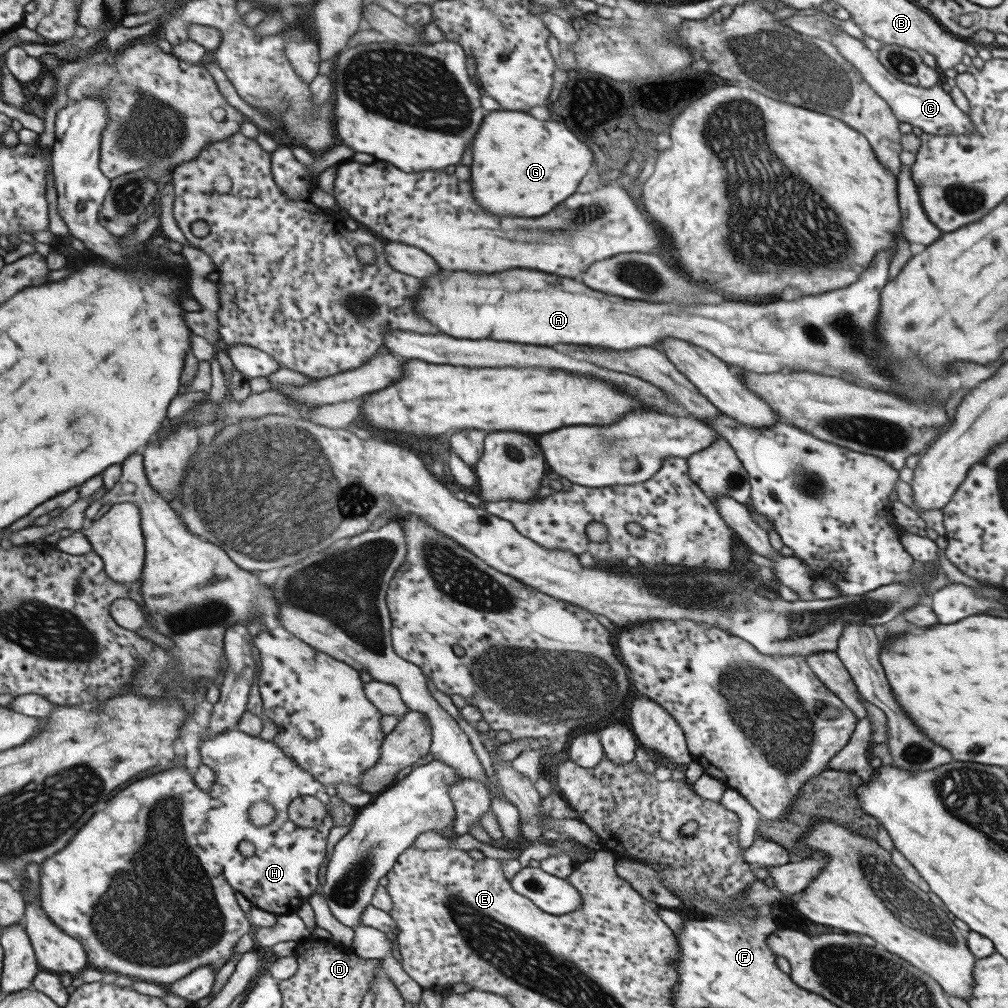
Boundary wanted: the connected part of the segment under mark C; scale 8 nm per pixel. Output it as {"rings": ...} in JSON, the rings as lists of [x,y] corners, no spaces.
{"rings":[[[832,30],[827,40],[845,57],[857,70],[863,80],[887,103],[889,109],[896,116],[898,122],[907,122],[913,127],[920,128],[928,135],[968,134],[974,132],[974,124],[967,114],[955,107],[949,93],[943,91],[939,85],[931,88],[921,88],[905,84],[889,74],[878,61],[874,52],[869,51],[862,41],[855,39],[841,30]]]}

